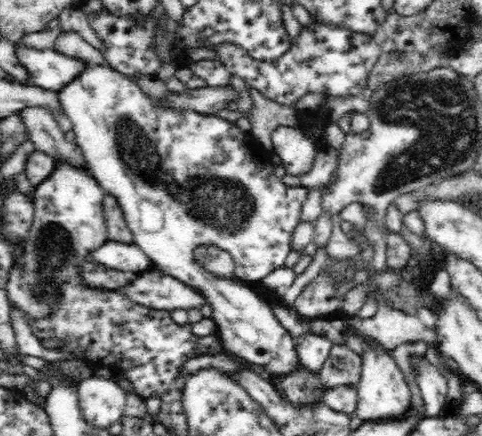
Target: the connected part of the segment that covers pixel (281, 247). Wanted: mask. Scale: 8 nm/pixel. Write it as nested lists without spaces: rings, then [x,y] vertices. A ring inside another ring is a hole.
[[[85,62],[85,70],[68,82],[58,92],[58,99],[64,113],[69,117],[72,124],[72,130],[75,133],[74,141],[83,153],[85,168],[87,168],[96,179],[99,185],[103,187],[106,194],[111,194],[113,198],[119,202],[125,222],[133,233],[134,243],[149,256],[154,268],[159,268],[163,273],[178,278],[183,284],[194,288],[197,292],[204,294],[206,302],[211,306],[212,317],[216,322],[217,334],[220,338],[221,346],[230,352],[244,358],[248,363],[258,364],[269,374],[283,374],[283,371],[291,371],[293,367],[299,364],[298,355],[296,354],[296,346],[294,338],[290,332],[283,328],[283,325],[277,320],[272,308],[262,299],[260,293],[249,290],[249,287],[235,288],[230,285],[229,280],[217,277],[213,273],[207,271],[202,263],[198,263],[194,258],[194,250],[201,245],[217,245],[219,249],[229,251],[234,260],[234,274],[236,278],[247,280],[258,280],[265,278],[267,274],[271,274],[275,269],[281,268],[285,264],[285,258],[291,252],[293,245],[294,232],[297,224],[300,223],[302,217],[302,206],[307,198],[308,191],[305,188],[289,188],[283,183],[282,179],[276,177],[273,173],[276,165],[271,161],[273,155],[272,149],[266,149],[259,142],[252,132],[243,132],[235,126],[234,122],[217,118],[217,116],[203,116],[200,111],[193,108],[175,108],[172,104],[163,103],[159,99],[155,99],[152,95],[142,90],[136,81],[125,74],[121,74],[108,68],[108,66],[98,66]]]

